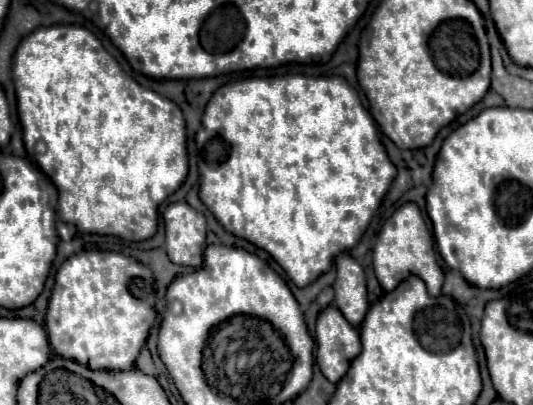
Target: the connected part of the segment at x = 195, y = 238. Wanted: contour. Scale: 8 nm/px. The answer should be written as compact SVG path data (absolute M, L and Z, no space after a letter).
M172 202L164 210L166 254L174 264L200 268L202 246L206 240L204 214L190 208L186 202Z

